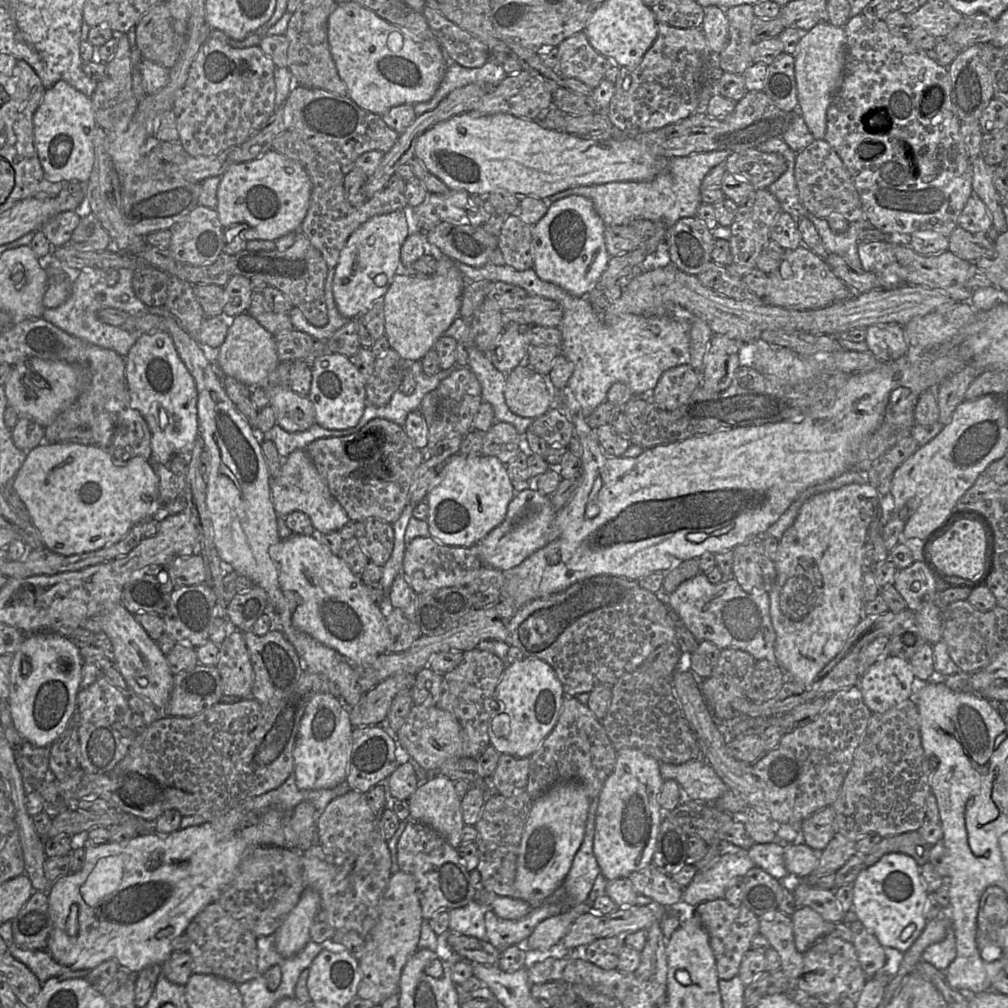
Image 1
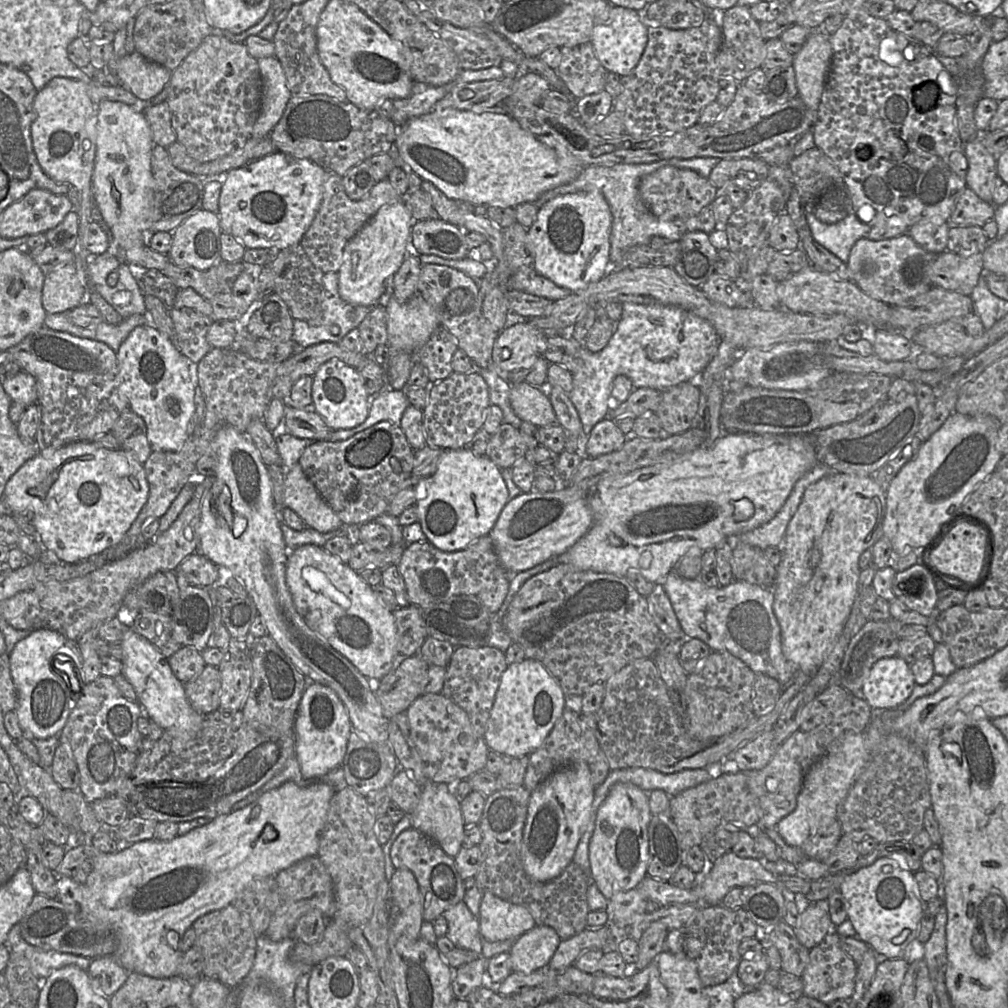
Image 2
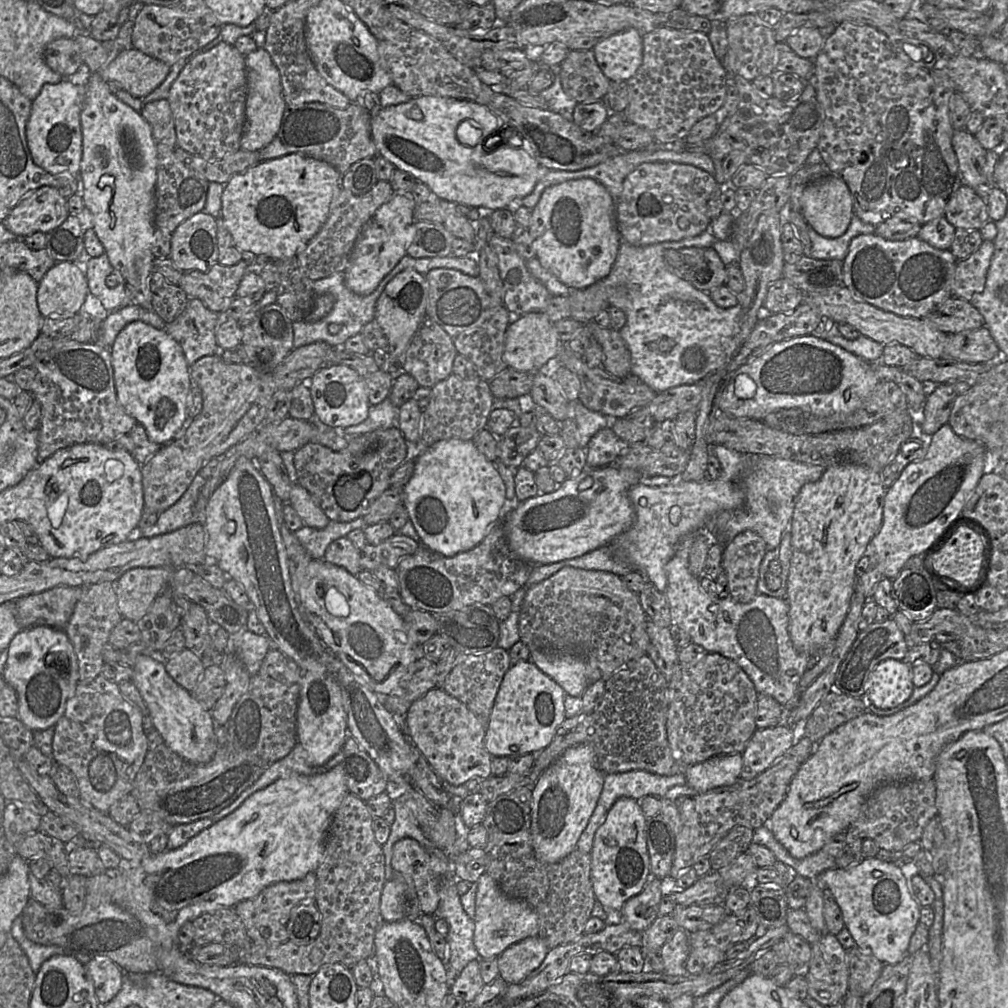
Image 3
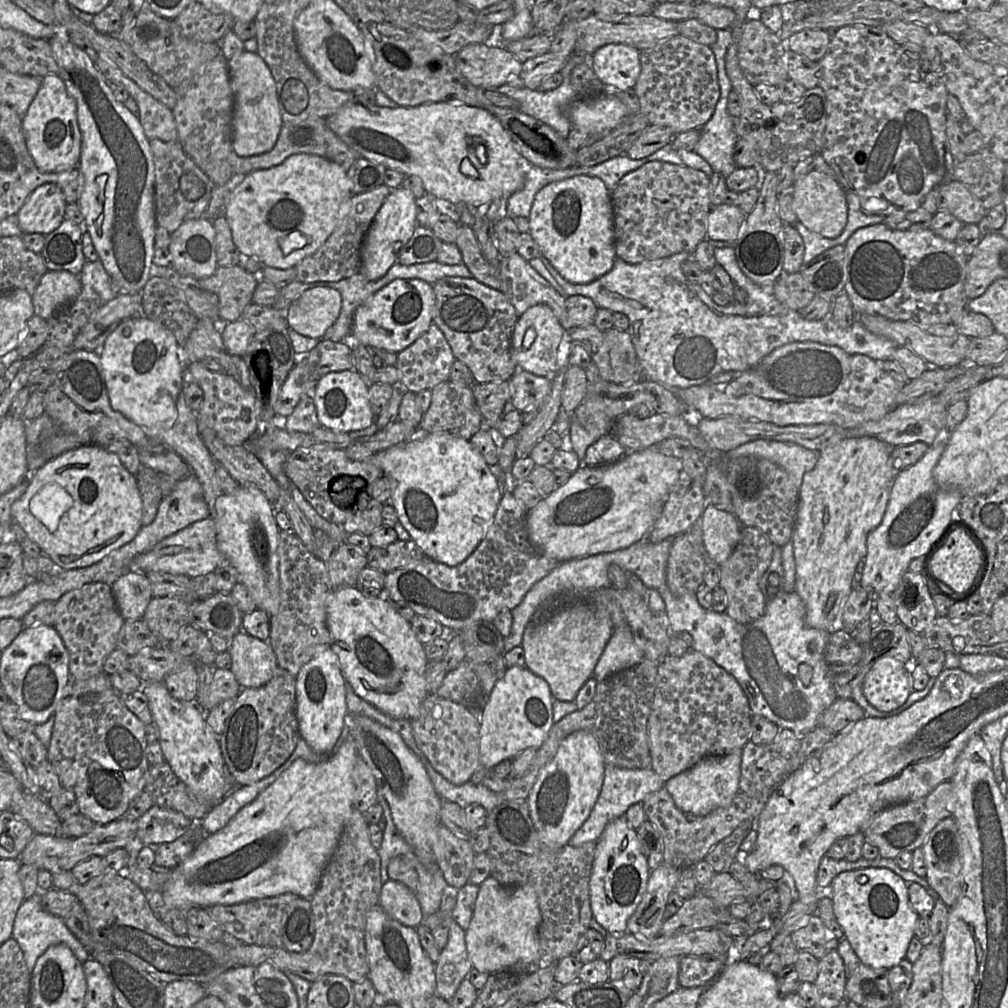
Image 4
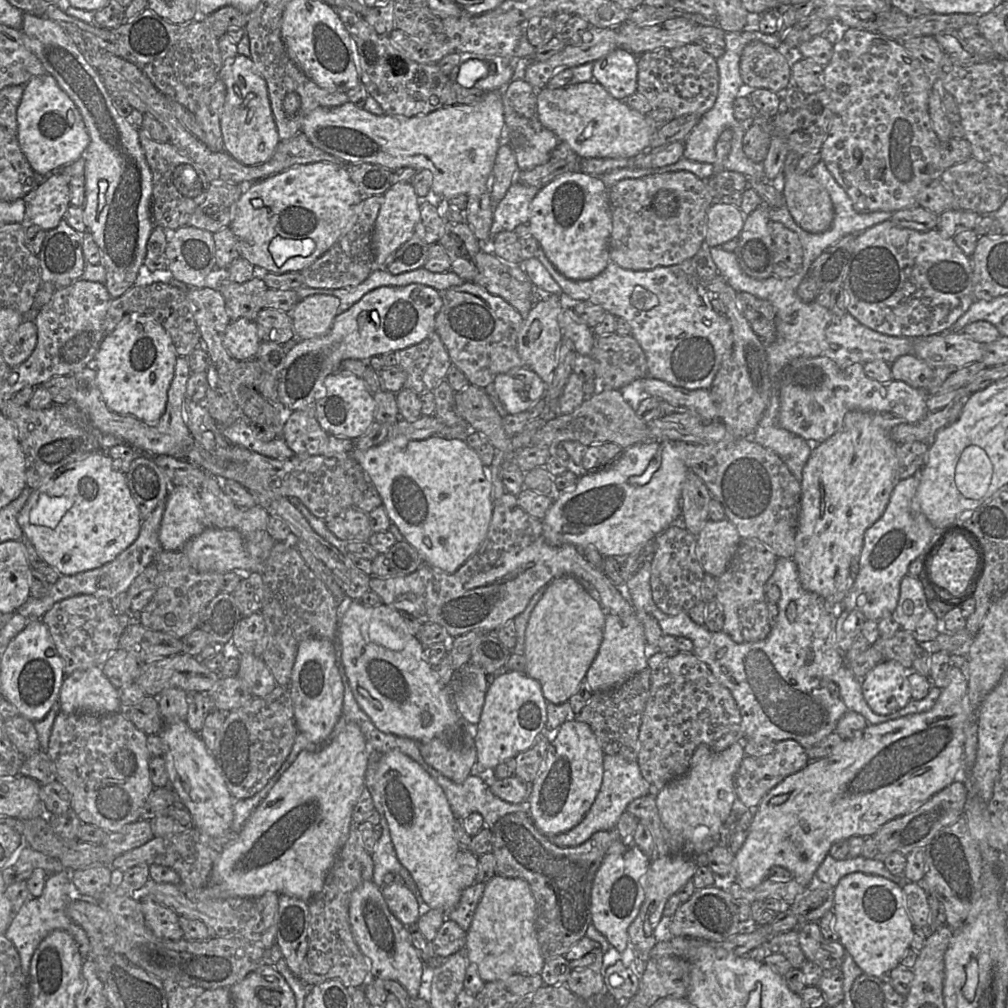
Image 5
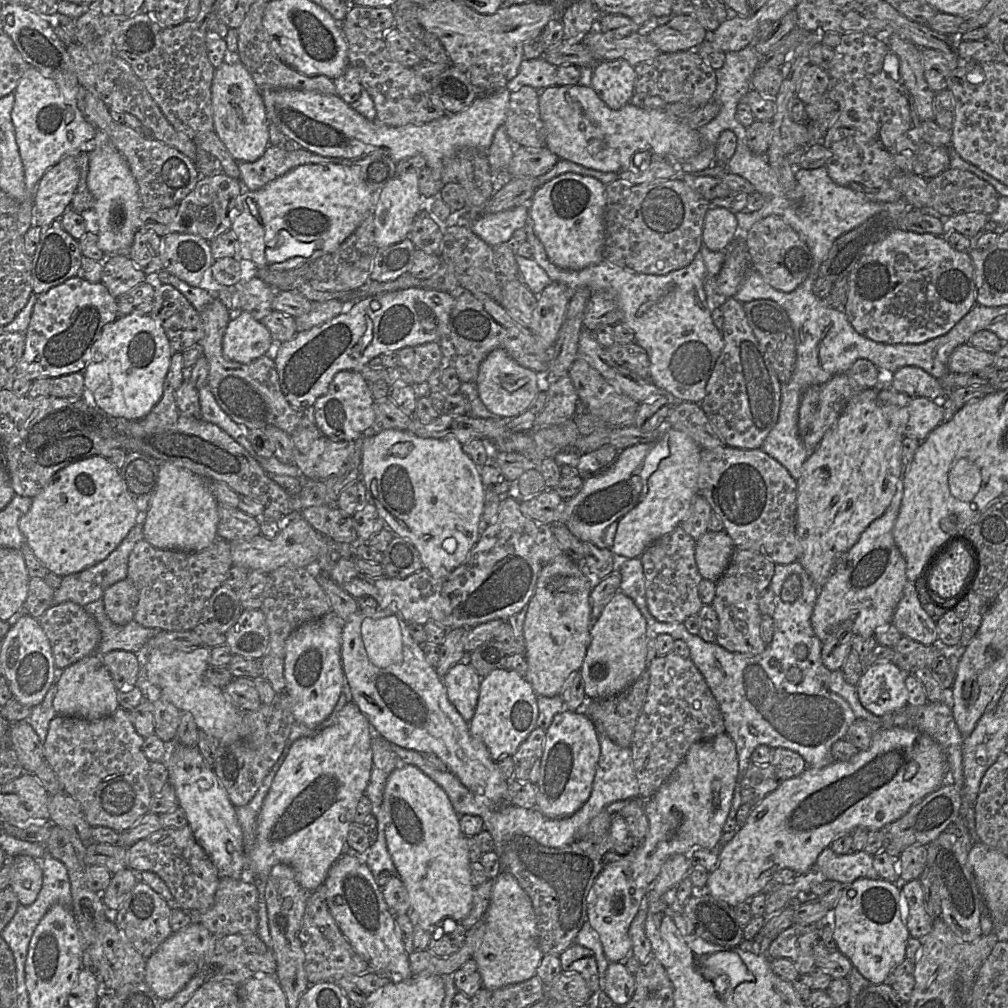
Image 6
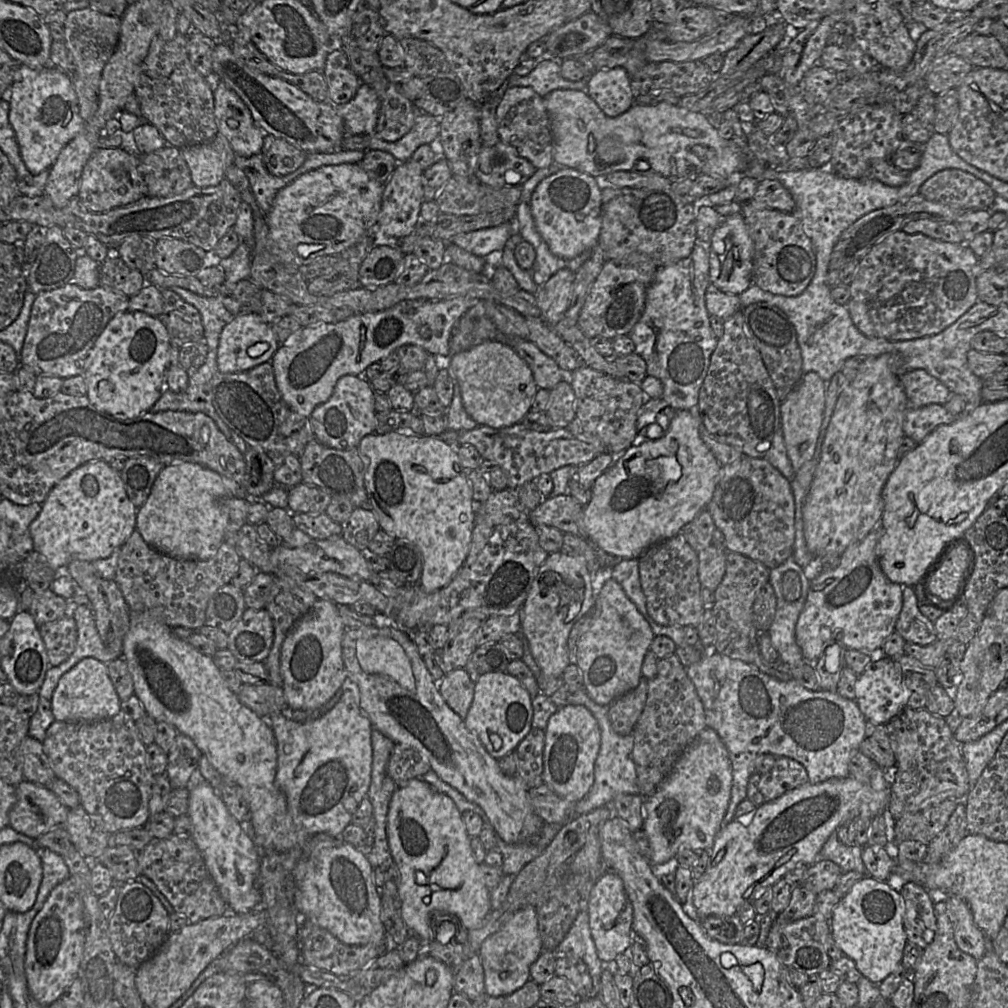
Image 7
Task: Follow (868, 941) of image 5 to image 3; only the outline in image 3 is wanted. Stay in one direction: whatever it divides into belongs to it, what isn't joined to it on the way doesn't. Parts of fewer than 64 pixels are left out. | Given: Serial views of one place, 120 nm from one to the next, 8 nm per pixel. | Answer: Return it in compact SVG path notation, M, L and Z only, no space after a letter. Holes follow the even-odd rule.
M878 857L863 858L851 868L825 870L817 877L816 883L831 891L842 912L844 925L858 948L870 952L883 964L894 965L907 956L910 939L919 923L921 907L911 894L909 879L902 873L898 863Z

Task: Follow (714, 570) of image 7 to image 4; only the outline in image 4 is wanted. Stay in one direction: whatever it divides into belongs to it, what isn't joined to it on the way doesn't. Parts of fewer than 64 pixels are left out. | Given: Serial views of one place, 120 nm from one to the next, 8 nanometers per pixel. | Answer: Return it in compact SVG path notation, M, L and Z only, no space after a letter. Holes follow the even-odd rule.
M707 505L701 516L704 554L721 565L739 542L741 524L734 514Z

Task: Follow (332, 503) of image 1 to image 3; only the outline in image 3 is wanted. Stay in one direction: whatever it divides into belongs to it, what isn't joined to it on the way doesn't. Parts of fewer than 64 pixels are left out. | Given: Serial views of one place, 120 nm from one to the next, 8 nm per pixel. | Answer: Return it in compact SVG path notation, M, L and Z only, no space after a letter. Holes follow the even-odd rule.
M298 483L292 485L288 503L302 519L304 526L322 529L330 522L327 515L314 502L309 492Z

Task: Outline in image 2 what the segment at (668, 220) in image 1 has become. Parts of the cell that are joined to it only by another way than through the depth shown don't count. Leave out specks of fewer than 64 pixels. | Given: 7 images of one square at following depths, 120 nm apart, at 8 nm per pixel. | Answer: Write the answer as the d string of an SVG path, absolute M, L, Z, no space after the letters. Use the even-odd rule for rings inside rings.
M696 157L690 159L670 158L643 164L611 165L593 164L583 168L579 176L568 184L561 185L544 193L534 204L540 208L547 201L563 194L579 191L599 190L609 204L612 214L610 234L610 262L620 263L625 252L636 245L649 245L653 237L659 236L669 241L680 241L681 237L692 231L702 231L702 223L698 216L687 219L661 220L644 204L639 194L641 179L664 166L690 169L704 178L708 178L712 169L720 159L714 157Z

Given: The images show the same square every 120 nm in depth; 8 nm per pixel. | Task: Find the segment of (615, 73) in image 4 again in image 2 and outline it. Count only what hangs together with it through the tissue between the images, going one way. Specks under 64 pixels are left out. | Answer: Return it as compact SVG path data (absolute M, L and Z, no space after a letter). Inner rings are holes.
M612 6L609 18L603 24L596 25L591 34L596 57L609 72L627 76L639 63L648 42L648 23L643 15L633 9Z

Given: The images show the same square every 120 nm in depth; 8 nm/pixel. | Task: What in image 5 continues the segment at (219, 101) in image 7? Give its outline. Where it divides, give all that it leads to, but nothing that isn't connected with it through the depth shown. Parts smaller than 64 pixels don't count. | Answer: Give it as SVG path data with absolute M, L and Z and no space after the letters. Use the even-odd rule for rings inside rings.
M237 54L231 61L224 61L220 79L226 87L226 96L220 114L220 127L223 139L223 149L236 161L243 165L253 166L268 161L273 155L280 139L271 111L267 84L258 73L250 57Z

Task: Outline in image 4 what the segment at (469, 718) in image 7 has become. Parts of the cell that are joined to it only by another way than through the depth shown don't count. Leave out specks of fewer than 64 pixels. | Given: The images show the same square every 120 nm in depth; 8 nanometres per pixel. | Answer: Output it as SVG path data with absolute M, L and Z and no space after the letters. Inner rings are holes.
M526 666L506 669L480 714L480 766L469 781L480 784L486 773L500 762L513 759L527 748L539 749L554 724L552 704L550 687L542 677Z

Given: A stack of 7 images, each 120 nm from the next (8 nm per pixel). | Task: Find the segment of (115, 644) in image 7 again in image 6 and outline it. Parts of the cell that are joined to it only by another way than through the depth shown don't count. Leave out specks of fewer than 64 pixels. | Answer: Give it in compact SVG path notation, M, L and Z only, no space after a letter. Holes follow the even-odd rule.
M126 578L107 588L101 600L110 620L117 625L126 625L134 620L139 592L133 581Z

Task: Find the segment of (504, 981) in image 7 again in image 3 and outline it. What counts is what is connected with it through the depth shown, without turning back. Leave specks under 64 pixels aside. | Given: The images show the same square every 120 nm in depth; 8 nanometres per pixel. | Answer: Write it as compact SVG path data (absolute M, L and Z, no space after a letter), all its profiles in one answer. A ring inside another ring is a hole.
M486 872L477 880L475 902L474 946L481 960L498 958L508 947L538 935L538 916L526 901L505 894L496 881Z

